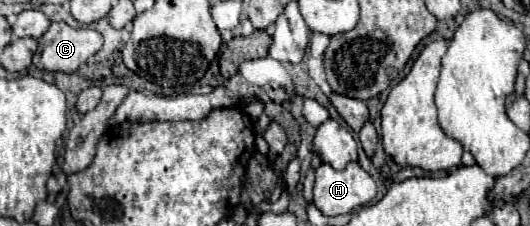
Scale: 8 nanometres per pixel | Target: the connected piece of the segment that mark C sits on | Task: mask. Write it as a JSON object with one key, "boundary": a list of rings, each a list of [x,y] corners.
{"boundary":[[[51,22],[47,32],[37,40],[37,68],[47,72],[75,72],[81,64],[87,62],[89,56],[97,54],[103,46],[103,36],[93,28],[71,28],[65,22]]]}

